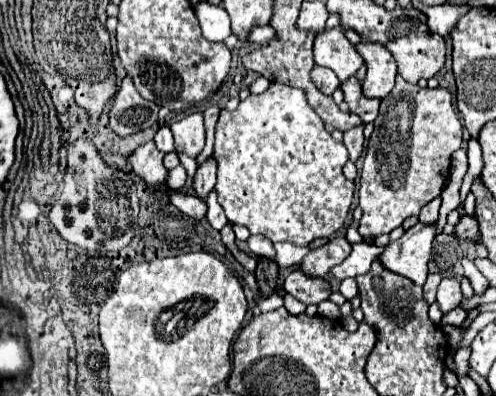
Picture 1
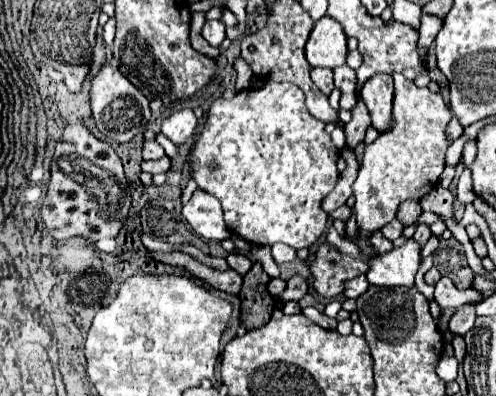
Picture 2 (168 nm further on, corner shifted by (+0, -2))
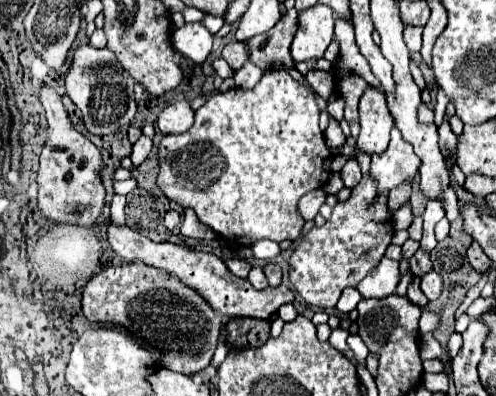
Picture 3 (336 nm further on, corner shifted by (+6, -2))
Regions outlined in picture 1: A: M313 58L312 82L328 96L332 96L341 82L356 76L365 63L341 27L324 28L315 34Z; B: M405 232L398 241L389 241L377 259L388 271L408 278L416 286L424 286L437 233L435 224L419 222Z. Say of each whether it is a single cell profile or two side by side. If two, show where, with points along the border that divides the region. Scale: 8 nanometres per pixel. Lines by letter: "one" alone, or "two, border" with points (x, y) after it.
A: two, border (314, 64), (328, 67), (341, 81)
B: one

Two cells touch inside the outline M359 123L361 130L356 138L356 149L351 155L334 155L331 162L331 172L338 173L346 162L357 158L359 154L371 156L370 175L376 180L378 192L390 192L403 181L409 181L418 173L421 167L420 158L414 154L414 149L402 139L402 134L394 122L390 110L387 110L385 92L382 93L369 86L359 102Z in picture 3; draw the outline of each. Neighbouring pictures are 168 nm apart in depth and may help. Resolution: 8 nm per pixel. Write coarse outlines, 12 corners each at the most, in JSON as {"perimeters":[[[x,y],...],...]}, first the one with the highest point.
{"perimeters":[[[369,86],[359,102],[361,130],[351,155],[334,155],[338,173],[359,154],[386,151],[395,127],[385,92]],[[395,125],[386,151],[371,156],[378,192],[412,181],[420,158]]]}

